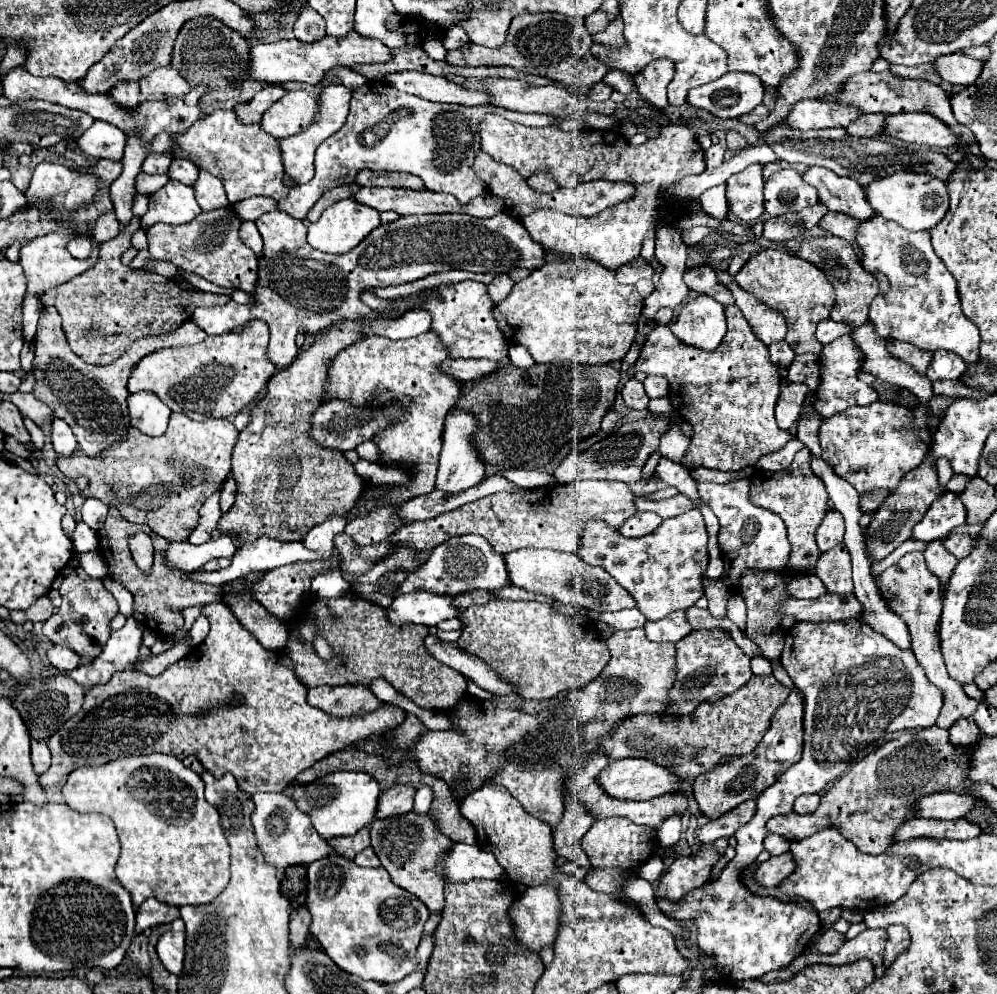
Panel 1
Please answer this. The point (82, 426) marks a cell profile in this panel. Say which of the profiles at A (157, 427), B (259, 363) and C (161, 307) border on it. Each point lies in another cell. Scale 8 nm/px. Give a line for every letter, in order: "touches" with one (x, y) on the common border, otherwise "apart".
A: touches (127, 410)
B: touches (157, 351)
C: touches (115, 359)

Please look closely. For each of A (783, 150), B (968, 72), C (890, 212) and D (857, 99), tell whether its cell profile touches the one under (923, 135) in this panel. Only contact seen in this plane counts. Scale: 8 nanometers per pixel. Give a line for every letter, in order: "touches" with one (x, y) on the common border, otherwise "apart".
A: touches (920, 145)
B: apart
C: apart
D: touches (936, 117)

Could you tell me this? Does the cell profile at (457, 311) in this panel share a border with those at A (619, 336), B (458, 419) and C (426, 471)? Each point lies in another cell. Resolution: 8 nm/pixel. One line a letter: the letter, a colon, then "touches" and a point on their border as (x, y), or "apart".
A: touches (498, 325)
B: apart
C: touches (440, 341)

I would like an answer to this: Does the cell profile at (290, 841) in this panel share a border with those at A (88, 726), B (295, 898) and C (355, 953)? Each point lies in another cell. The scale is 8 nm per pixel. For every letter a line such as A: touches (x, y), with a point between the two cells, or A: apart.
A: touches (267, 792)
B: touches (293, 865)
C: touches (320, 858)

